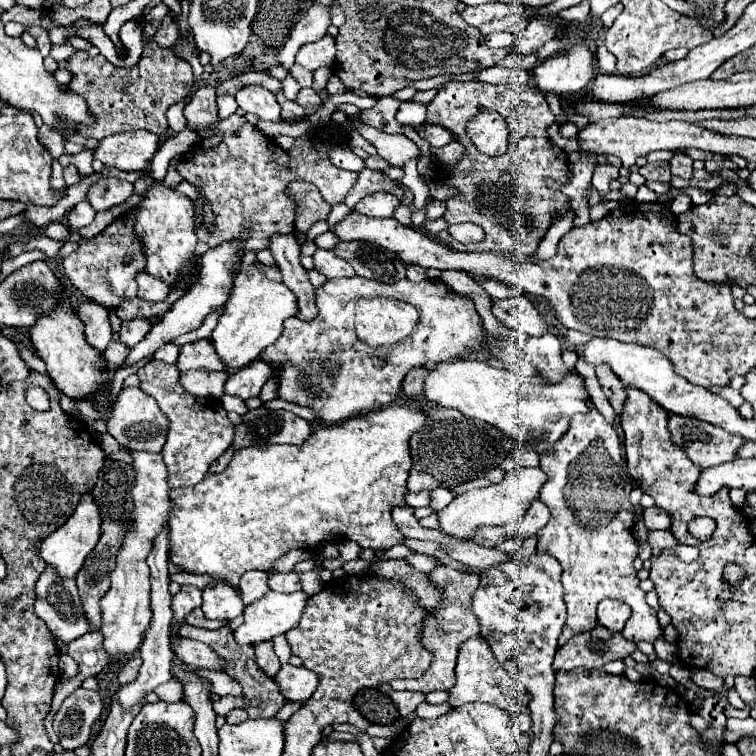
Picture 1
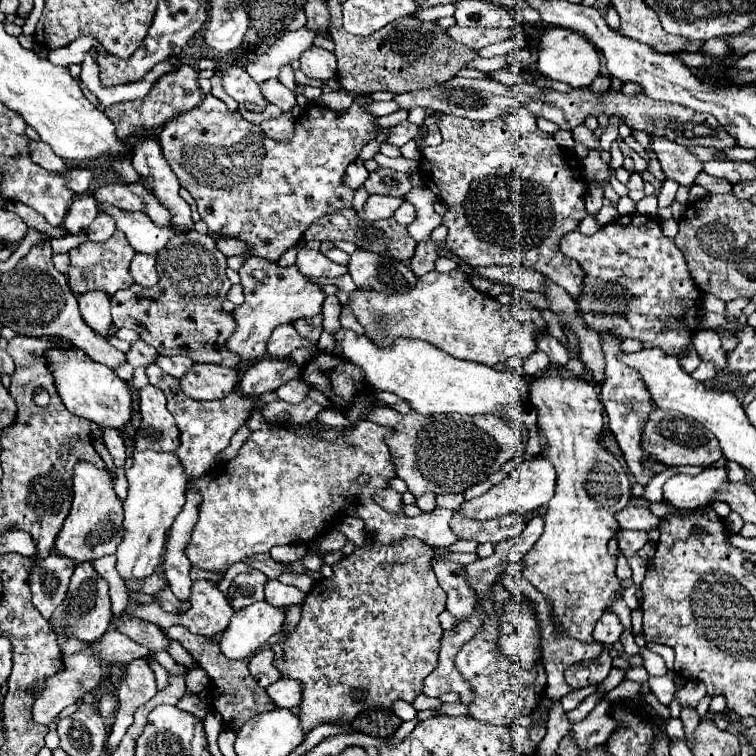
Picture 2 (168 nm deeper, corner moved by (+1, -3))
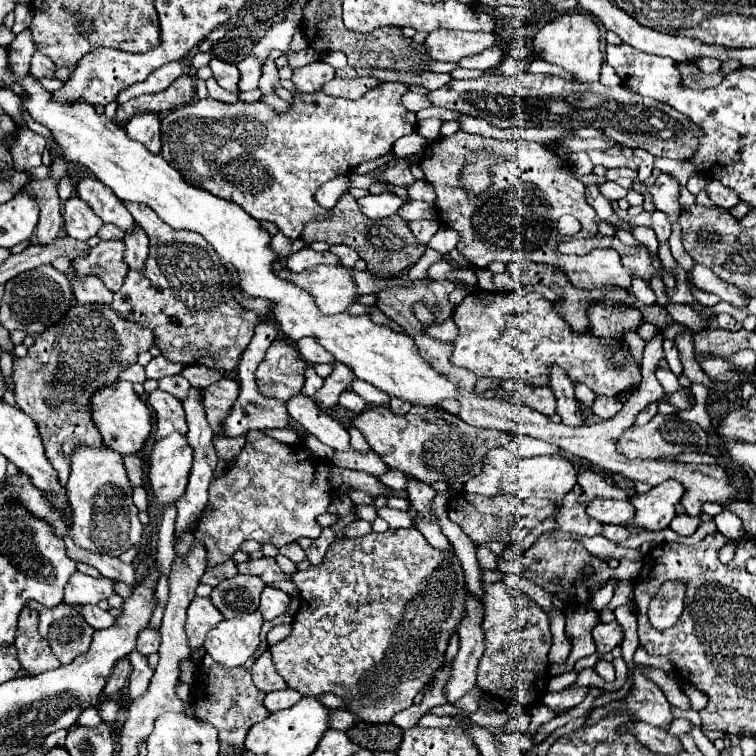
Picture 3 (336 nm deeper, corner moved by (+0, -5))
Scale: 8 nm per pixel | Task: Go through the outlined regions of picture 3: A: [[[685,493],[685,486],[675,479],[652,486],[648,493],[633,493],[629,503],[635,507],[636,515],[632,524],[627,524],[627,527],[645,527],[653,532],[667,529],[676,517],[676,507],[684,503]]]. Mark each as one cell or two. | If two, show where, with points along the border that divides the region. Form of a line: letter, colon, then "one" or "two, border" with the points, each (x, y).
A: one

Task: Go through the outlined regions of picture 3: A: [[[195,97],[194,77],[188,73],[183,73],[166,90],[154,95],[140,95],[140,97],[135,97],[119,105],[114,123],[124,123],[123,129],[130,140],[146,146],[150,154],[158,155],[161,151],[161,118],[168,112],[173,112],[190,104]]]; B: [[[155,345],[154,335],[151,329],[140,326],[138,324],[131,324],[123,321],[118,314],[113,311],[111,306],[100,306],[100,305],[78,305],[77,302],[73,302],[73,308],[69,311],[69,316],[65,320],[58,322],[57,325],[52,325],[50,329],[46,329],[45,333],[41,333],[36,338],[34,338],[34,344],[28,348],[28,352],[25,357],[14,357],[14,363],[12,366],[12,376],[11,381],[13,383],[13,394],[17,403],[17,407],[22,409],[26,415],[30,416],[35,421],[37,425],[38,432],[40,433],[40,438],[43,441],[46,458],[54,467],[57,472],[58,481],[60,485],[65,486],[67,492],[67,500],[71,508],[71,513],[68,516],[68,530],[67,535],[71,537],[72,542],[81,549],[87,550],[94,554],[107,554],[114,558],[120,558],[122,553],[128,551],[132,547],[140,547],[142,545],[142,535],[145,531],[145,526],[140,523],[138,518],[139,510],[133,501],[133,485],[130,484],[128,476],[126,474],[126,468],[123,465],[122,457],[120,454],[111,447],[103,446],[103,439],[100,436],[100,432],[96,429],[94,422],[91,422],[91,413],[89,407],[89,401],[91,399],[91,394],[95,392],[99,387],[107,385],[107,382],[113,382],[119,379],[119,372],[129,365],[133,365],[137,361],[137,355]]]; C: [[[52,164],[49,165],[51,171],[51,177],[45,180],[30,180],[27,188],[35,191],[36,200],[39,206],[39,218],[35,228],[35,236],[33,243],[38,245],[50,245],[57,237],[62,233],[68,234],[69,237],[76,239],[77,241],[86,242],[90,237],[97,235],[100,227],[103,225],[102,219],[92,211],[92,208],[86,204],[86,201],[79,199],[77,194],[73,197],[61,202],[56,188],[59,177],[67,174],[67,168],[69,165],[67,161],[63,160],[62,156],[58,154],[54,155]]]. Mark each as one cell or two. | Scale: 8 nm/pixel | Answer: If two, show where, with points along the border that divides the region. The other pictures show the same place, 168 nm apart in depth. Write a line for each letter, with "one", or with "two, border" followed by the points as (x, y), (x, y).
A: two, border (161, 117), (153, 112), (143, 112), (132, 116), (124, 123)
B: two, border (102, 446), (79, 445), (73, 451), (70, 456), (68, 477), (65, 485)
C: two, border (62, 203), (62, 218), (63, 232)

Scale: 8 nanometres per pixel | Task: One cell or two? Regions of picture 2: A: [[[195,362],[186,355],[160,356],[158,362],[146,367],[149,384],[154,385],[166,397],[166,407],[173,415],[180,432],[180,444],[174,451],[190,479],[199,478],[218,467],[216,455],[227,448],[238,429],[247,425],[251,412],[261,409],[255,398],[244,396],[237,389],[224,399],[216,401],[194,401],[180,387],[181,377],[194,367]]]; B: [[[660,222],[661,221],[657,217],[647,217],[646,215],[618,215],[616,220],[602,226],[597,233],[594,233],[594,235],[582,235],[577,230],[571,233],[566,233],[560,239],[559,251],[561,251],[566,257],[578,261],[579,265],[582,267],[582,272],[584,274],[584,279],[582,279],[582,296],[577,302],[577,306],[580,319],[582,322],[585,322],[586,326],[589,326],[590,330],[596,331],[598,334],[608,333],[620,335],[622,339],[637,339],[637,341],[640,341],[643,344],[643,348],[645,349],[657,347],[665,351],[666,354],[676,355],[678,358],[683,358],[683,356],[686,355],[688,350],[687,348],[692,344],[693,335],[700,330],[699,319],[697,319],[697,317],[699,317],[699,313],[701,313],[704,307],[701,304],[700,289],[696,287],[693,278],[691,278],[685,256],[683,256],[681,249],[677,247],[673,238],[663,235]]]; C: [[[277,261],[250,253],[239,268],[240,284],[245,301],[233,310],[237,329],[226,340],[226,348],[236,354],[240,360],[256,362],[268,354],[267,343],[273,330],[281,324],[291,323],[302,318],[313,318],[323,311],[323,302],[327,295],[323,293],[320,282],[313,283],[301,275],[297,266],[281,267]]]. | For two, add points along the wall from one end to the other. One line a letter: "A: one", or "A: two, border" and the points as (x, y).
A: two, border (157, 363), (165, 373), (180, 379)
B: one
C: one

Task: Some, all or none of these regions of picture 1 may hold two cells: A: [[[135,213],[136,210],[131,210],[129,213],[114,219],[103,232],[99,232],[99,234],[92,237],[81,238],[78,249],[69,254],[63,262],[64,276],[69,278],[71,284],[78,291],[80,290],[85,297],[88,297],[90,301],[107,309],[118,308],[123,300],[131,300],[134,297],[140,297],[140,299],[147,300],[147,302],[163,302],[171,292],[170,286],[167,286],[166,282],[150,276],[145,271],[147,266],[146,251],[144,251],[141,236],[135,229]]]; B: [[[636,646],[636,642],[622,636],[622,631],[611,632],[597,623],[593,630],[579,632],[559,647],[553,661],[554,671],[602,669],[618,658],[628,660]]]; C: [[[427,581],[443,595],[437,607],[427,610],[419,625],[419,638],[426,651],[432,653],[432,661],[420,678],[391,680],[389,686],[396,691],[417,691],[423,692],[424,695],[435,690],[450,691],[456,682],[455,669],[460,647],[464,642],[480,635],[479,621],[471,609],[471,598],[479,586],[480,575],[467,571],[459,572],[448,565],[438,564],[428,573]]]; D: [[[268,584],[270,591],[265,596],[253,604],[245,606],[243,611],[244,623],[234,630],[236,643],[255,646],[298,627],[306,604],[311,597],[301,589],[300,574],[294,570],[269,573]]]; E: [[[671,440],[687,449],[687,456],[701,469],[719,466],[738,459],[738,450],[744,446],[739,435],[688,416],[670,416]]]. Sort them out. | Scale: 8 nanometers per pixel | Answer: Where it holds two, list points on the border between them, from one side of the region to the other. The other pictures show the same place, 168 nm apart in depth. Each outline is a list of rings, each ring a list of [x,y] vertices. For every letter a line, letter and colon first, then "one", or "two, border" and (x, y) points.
A: two, border (145, 271), (140, 271), (135, 276), (137, 296)
B: one
C: one
D: two, border (300, 590), (290, 592), (270, 591)
E: one

